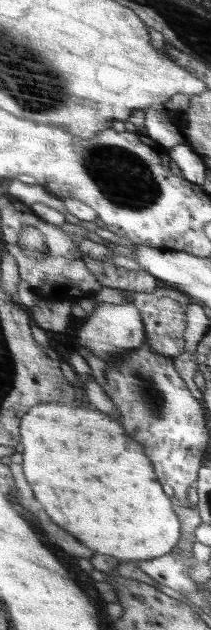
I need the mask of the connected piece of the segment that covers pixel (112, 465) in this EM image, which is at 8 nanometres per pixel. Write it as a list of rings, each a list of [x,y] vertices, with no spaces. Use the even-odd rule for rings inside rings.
[[[42,403],[27,413],[22,431],[25,446],[23,466],[37,500],[58,525],[74,533],[82,543],[94,547],[98,553],[126,561],[162,558],[172,553],[180,543],[182,523],[176,515],[172,496],[164,491],[164,485],[154,471],[152,459],[144,453],[144,445],[126,435],[126,427],[110,415],[90,407],[76,407],[73,403]]]

